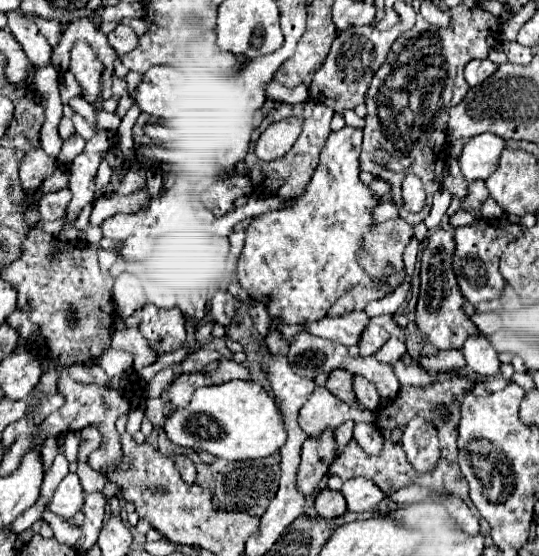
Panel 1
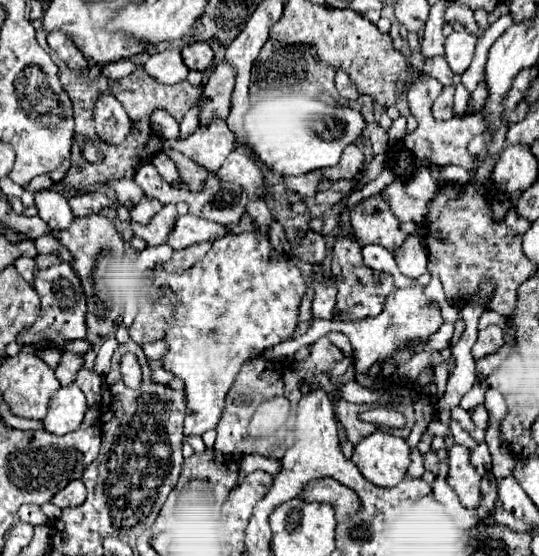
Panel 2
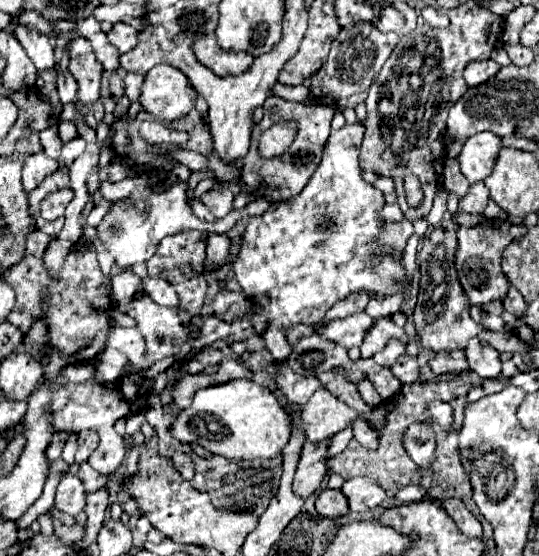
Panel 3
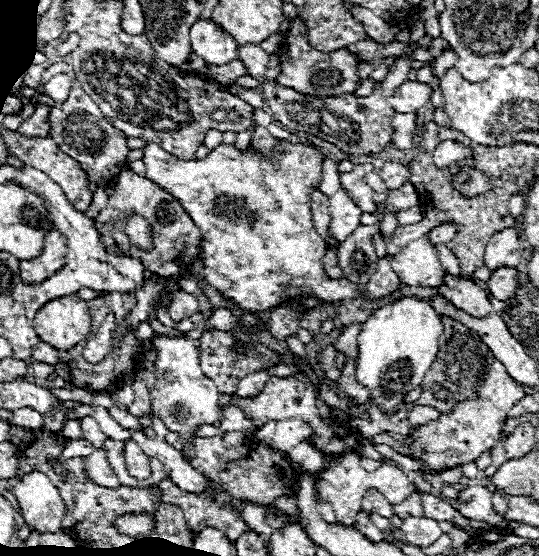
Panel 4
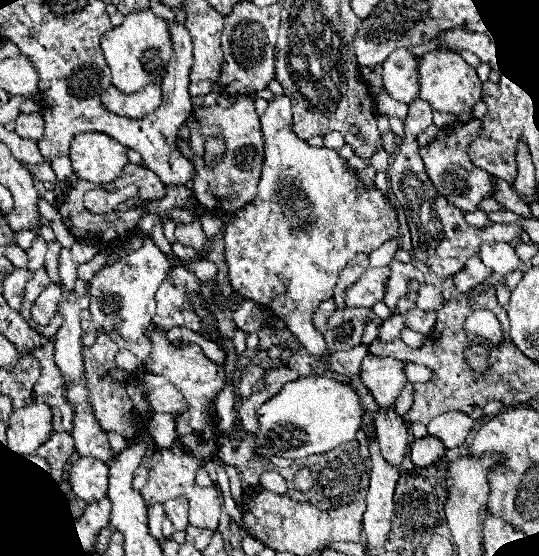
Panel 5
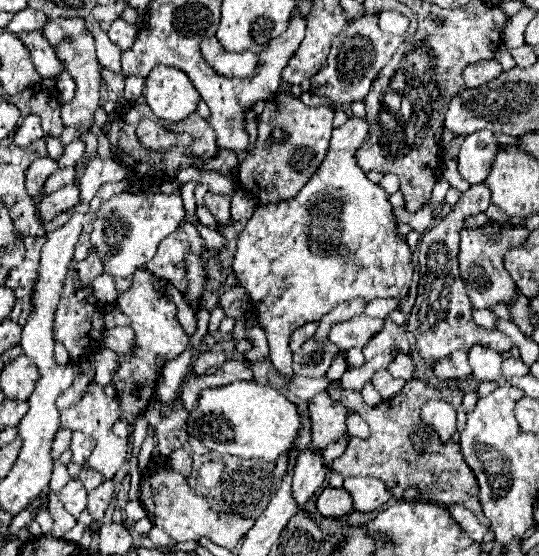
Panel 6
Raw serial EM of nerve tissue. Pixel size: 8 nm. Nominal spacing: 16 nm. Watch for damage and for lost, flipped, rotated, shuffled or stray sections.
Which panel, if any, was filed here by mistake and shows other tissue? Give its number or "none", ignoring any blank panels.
none

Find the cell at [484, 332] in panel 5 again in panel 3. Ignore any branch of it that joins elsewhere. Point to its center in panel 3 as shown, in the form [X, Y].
[442, 413]

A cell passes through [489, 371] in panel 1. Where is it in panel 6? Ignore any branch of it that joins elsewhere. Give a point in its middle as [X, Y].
[486, 362]

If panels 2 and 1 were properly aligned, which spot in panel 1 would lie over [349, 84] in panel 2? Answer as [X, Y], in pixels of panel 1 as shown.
[181, 468]

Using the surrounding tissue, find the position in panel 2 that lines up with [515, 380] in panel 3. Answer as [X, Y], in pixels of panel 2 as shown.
[19, 188]

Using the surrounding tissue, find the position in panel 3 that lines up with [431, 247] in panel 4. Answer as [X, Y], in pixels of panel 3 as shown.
[346, 424]

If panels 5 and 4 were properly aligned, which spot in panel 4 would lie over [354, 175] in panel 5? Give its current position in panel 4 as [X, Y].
[252, 146]

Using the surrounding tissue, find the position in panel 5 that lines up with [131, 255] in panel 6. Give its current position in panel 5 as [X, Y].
[135, 319]

